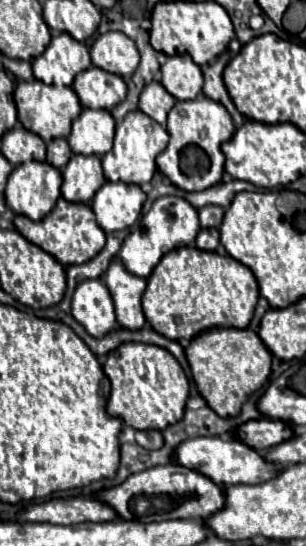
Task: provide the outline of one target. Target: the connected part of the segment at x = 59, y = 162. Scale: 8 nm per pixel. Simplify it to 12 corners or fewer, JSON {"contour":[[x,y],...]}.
{"contour":[[64,138],[48,142],[48,164],[62,170],[72,152]]}

